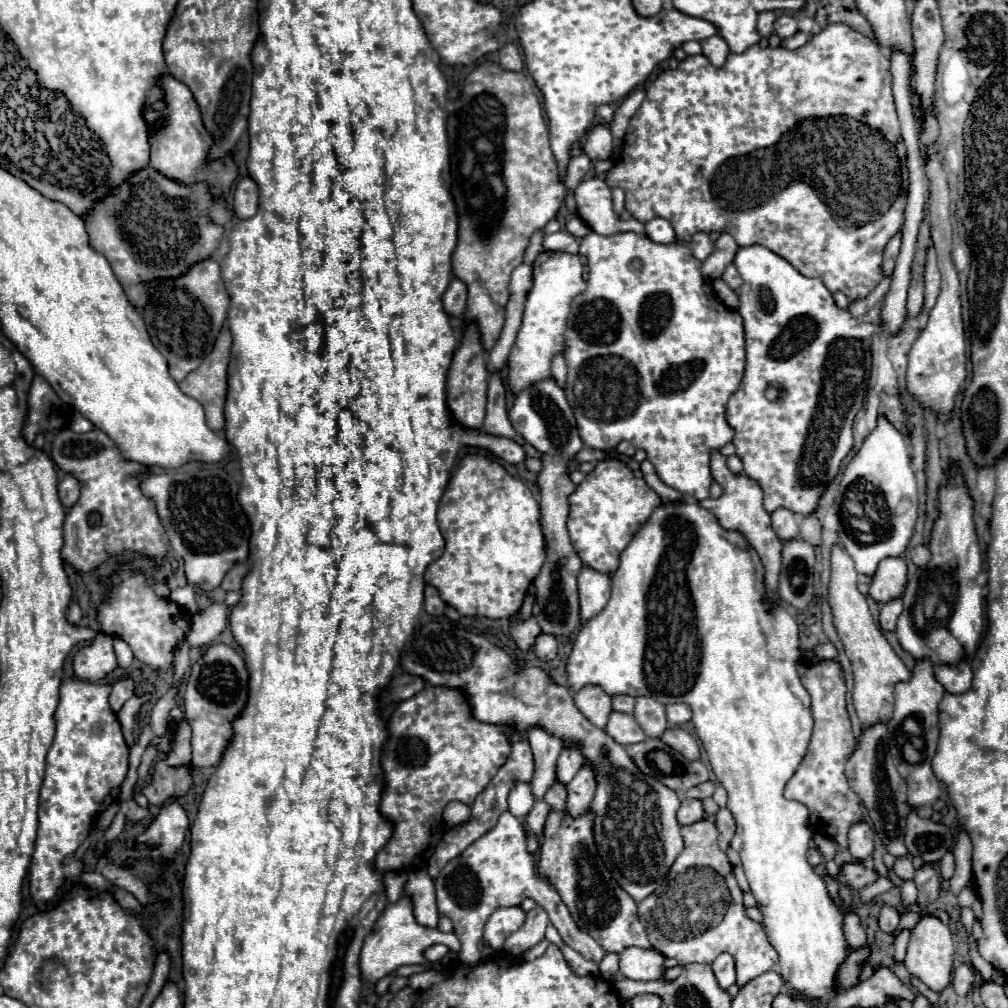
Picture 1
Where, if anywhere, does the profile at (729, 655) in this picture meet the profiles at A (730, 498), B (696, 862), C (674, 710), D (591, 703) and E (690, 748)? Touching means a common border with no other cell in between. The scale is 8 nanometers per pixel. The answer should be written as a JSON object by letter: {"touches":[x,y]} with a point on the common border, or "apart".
{"A":{"touches":[755,552]},"B":{"touches":[770,943]},"C":{"touches":[685,704]},"D":{"touches":[596,685]},"E":{"touches":[699,743]}}

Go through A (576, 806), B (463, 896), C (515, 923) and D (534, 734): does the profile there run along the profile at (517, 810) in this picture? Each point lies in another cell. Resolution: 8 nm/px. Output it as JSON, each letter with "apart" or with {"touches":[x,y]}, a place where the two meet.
{"A":"apart","B":{"touches":[513,815]},"C":"apart","D":{"touches":[532,792]}}

